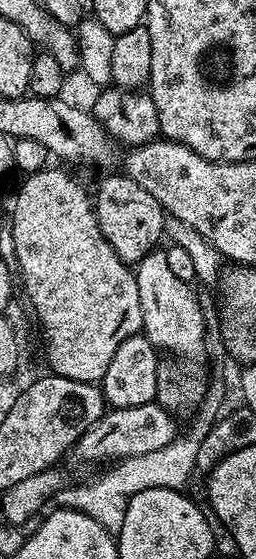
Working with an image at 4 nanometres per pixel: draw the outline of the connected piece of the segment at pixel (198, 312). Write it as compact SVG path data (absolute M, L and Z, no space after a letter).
M156 248L134 267L137 292L141 296L142 333L155 345L155 349L171 356L195 358L203 350L203 337L207 326L203 323L203 310L195 299L192 287L177 280L169 264L165 264L163 250Z

